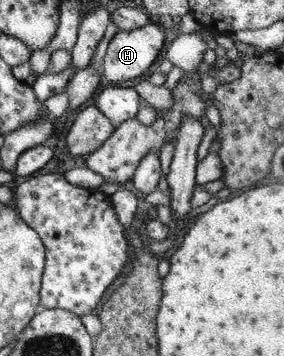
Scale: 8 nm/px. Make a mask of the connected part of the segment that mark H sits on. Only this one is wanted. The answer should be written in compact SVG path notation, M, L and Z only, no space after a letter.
M151 21L127 32L117 32L106 47L103 79L123 83L143 75L162 45L163 29Z

